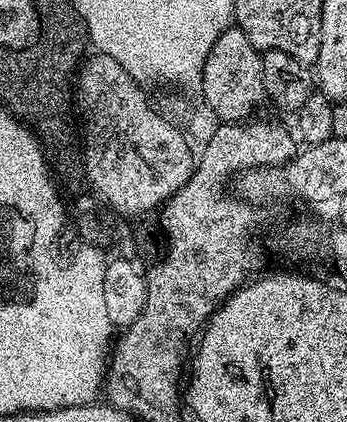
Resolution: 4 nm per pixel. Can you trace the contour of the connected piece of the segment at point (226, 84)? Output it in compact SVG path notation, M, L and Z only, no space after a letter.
M239 26L228 27L221 37L217 37L217 41L213 41L201 82L206 96L206 110L211 115L215 114L219 123L242 123L256 114L255 106L265 99L263 56Z

